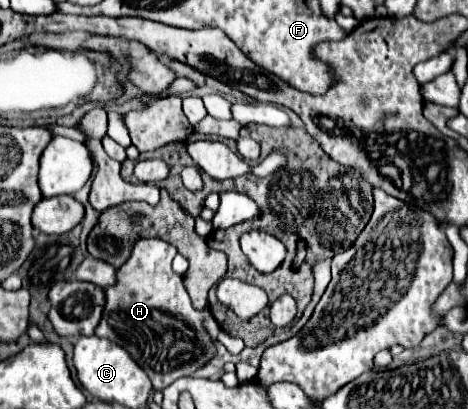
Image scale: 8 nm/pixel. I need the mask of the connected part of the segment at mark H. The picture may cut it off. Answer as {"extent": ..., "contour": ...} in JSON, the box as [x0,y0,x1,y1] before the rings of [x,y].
{"extent":[96,237,216,391],"contour":[[[158,237],[138,239],[132,257],[118,269],[118,285],[106,289],[106,309],[96,329],[98,337],[118,343],[132,355],[156,391],[166,389],[180,377],[190,377],[216,357],[214,341],[204,327],[210,311],[192,307],[182,275],[172,269],[176,253],[176,247]]]}

